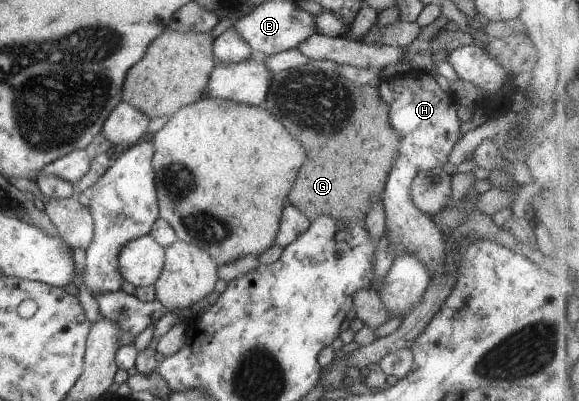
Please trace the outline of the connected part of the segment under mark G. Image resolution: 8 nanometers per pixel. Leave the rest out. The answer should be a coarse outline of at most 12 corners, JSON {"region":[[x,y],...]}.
{"region":[[304,64],[259,106],[306,149],[288,203],[364,221],[398,157],[379,88]]}

